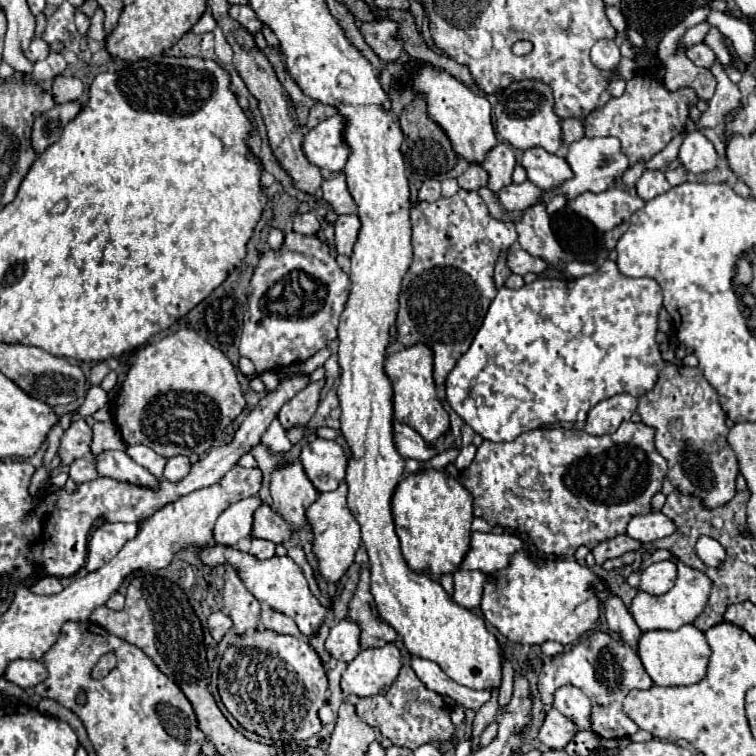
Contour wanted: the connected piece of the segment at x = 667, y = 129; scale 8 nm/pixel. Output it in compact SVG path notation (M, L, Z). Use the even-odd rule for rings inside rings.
M638 73L632 81L626 83L626 91L618 99L610 99L604 107L592 111L586 117L586 137L612 135L622 141L622 151L628 155L630 163L648 161L660 153L678 133L684 131L688 123L690 103L698 101L692 89L678 89L674 93L666 91L664 83L658 81L652 73Z

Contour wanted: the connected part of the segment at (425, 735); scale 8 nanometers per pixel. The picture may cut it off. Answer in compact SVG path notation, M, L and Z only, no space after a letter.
M412 667L400 669L400 675L396 677L388 693L360 699L360 703L356 705L356 713L364 723L380 729L382 737L388 737L394 745L406 747L410 751L434 741L452 743L456 725L450 721L450 711L452 709L444 703L444 699L438 693L426 689L426 685L416 677Z

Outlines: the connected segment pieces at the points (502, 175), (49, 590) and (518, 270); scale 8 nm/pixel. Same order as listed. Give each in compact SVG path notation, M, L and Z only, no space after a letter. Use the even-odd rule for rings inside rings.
M498 143L490 153L488 159L482 163L482 167L488 171L488 189L496 195L500 189L508 187L512 183L512 171L514 171L516 159L512 149L506 143Z
M42 577L42 579L36 581L30 589L32 589L34 593L38 593L38 595L56 595L56 593L60 593L64 587L62 587L60 579L56 579L56 577Z
M514 245L510 251L508 251L508 269L516 275L526 275L530 271L534 273L542 273L546 269L546 263L538 257L532 257L528 255L522 247Z

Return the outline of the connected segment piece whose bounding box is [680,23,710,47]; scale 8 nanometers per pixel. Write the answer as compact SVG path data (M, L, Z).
M700 23L700 25L692 27L692 29L688 29L688 31L684 33L684 37L680 39L680 45L692 47L692 45L696 45L696 43L702 43L702 39L704 39L704 35L706 35L708 29L710 29L708 23Z

